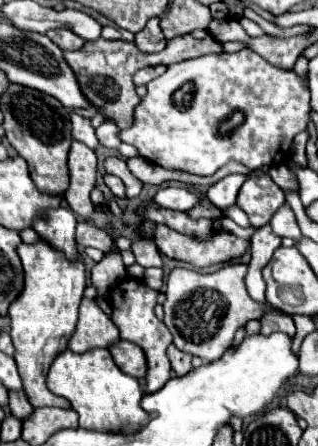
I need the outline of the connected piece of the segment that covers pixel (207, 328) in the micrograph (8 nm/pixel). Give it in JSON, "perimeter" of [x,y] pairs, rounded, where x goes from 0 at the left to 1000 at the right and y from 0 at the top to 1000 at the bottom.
{"perimeter":[[[714,590],[670,612],[632,612],[632,608],[575,603],[575,599],[557,599],[538,608],[538,617],[525,621],[525,648],[519,648],[525,675],[519,675],[513,693],[519,693],[519,729],[531,733],[531,742],[544,751],[544,769],[557,783],[569,783],[594,796],[619,796],[638,809],[676,809],[695,800],[695,791],[708,783],[726,778],[745,733],[770,729],[783,715],[814,715],[840,697],[884,702],[877,693],[852,688],[840,675],[814,679],[814,675],[783,670],[783,661],[770,652],[770,635],[764,635],[770,612],[777,612],[770,590]]]}

